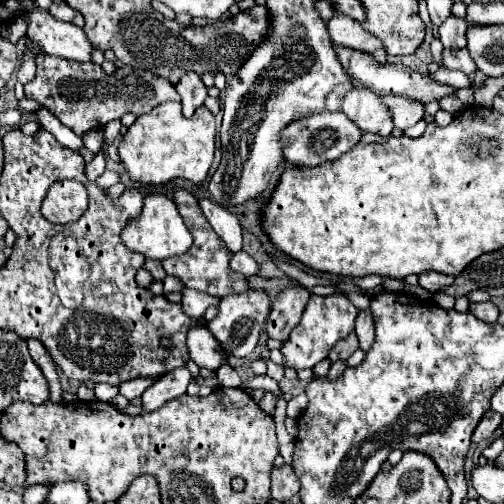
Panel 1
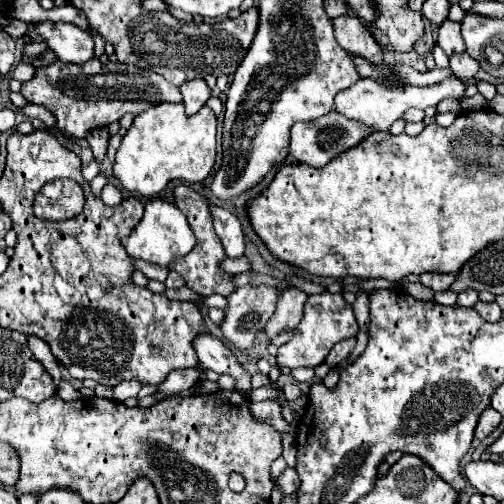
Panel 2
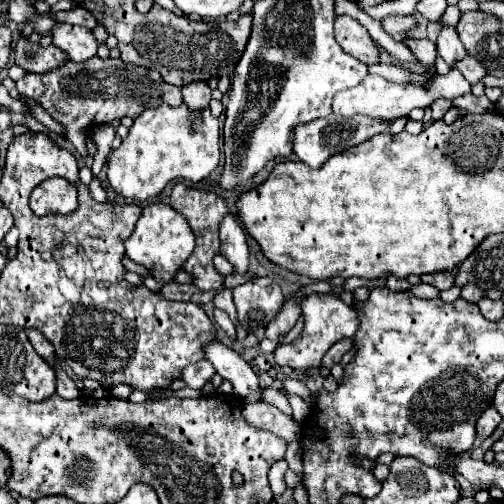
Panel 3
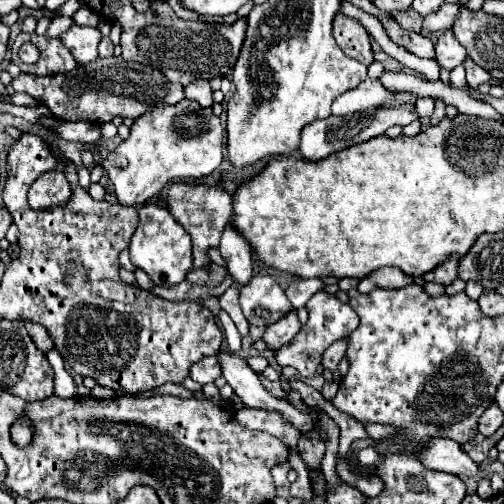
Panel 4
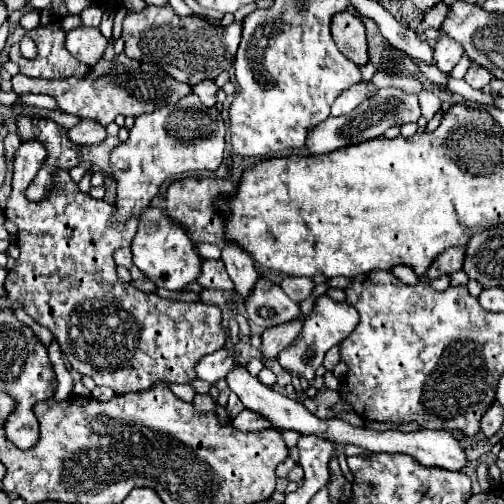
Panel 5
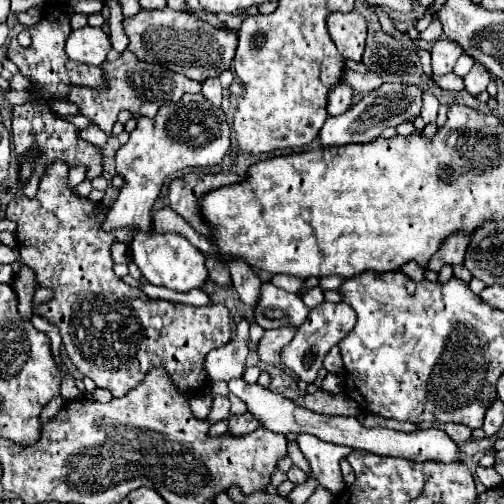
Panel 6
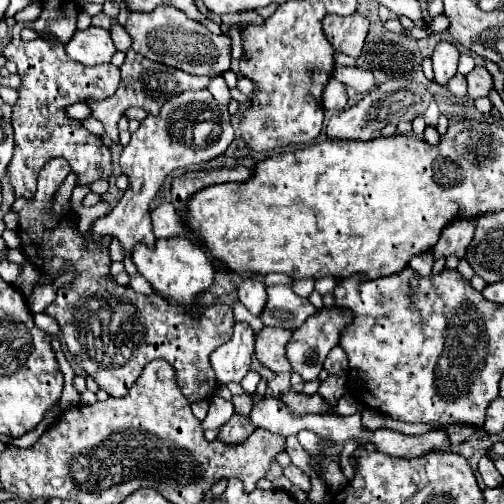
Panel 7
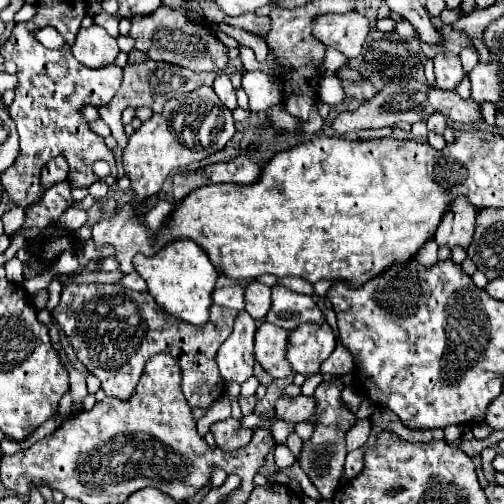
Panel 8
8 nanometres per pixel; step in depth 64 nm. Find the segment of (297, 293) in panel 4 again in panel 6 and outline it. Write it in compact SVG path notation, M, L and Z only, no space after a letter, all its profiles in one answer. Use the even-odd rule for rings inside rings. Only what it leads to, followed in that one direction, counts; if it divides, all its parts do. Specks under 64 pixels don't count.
M274 274L270 278L270 282L284 288L284 290L288 290L288 292L298 292L304 286L304 280L296 278L296 276L288 276L288 274Z

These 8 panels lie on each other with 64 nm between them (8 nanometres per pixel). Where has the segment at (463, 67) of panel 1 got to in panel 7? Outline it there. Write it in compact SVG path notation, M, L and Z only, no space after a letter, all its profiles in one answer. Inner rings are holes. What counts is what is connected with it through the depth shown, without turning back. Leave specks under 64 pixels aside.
M476 66L468 76L468 96L472 100L478 100L482 96L490 96L492 90L492 76L484 66Z

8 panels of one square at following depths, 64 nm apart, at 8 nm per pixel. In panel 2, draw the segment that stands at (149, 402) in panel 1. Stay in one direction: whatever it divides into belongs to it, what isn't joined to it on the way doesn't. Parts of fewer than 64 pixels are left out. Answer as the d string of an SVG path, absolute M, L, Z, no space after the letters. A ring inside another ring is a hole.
M182 368L168 374L168 380L164 380L162 386L158 386L160 394L172 394L188 388L196 388L200 382L200 370L198 368Z

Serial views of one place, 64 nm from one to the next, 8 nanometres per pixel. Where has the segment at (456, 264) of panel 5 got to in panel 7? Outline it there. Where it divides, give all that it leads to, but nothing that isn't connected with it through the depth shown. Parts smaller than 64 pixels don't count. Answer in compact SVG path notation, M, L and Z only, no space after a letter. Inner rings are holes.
M456 218L452 220L440 234L436 246L434 246L434 258L456 254L458 258L464 258L466 248L474 236L474 220L472 218Z

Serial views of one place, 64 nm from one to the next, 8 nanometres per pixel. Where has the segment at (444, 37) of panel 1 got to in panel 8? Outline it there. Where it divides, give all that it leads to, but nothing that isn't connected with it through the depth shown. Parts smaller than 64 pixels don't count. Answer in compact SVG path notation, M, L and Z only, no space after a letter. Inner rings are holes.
M448 50L434 56L434 72L436 72L436 88L440 90L456 90L460 80L466 76L458 54Z

